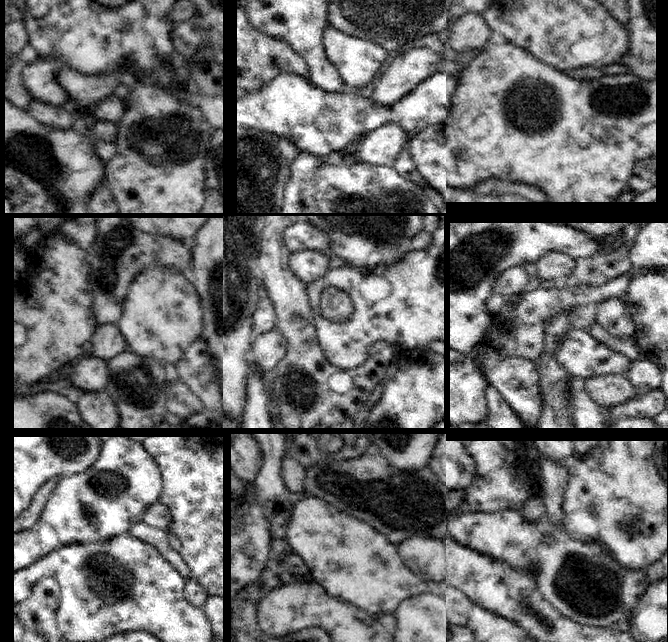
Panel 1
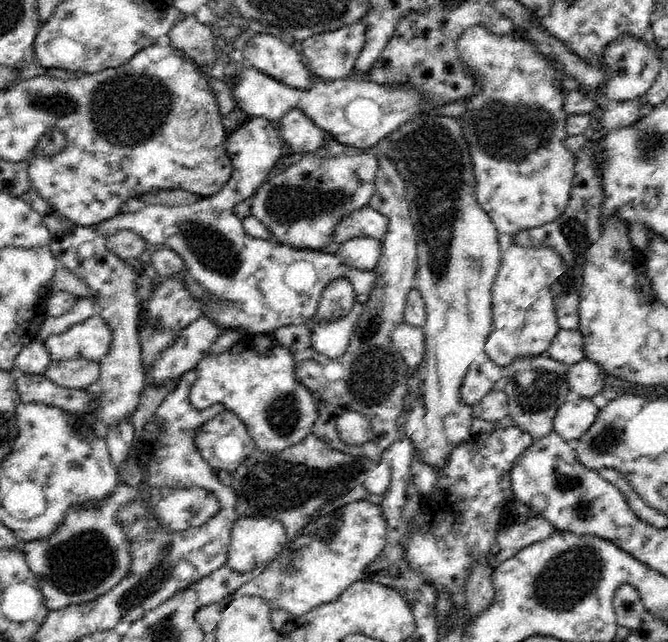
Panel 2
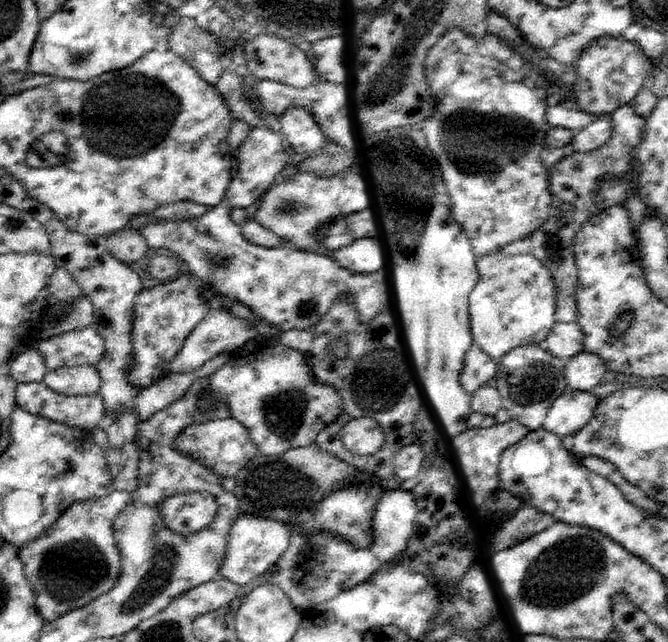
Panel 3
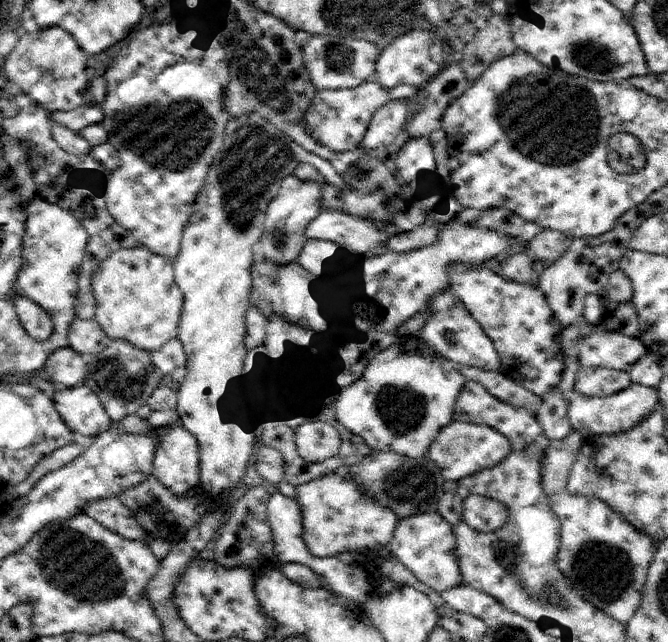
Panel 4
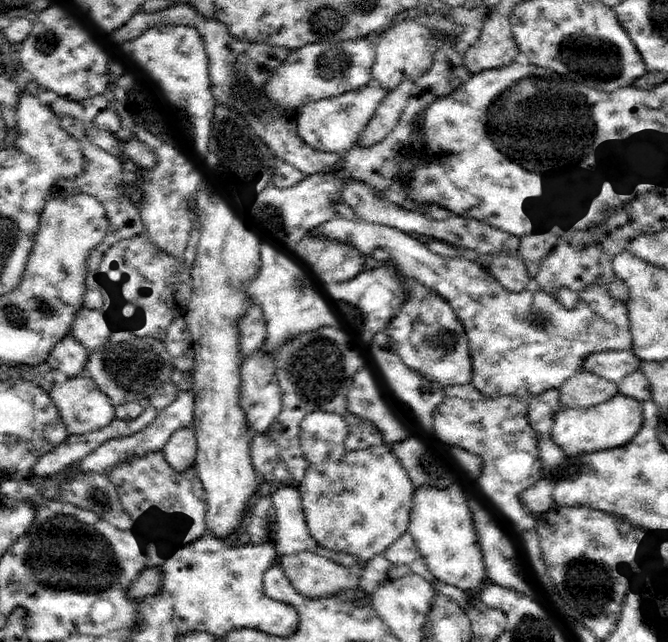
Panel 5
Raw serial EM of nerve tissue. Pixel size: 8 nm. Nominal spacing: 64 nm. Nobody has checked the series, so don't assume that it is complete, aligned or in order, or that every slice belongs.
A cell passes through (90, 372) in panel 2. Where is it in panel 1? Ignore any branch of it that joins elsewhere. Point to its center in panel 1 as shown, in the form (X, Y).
(611, 391)

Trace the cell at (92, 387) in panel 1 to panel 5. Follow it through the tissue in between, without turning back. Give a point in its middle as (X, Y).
(70, 357)

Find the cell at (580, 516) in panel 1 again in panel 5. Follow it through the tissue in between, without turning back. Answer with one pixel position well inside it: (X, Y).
(640, 482)

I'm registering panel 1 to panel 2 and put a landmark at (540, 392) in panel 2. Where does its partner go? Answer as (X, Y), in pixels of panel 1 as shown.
(132, 386)

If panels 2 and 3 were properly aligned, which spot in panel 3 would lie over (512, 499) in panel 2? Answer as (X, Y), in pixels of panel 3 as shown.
(502, 495)

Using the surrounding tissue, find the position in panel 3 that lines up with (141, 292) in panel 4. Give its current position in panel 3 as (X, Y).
(511, 296)

